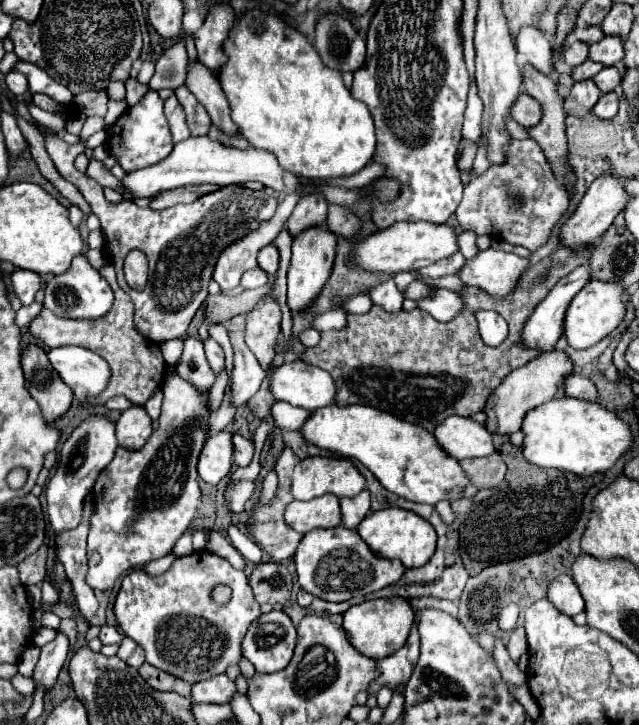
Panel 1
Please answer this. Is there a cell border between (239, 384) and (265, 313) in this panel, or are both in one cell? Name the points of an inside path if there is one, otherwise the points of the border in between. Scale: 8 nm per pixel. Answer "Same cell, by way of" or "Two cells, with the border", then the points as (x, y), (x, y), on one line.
Two cells, with the border (247, 315), (245, 329), (246, 344), (254, 353), (254, 356), (256, 356), (258, 362), (264, 367), (264, 370), (267, 371)

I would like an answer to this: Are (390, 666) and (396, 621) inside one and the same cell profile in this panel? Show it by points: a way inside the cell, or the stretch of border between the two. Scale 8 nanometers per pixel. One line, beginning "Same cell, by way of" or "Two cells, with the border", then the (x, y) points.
Two cells, with the border (375, 661), (400, 650), (406, 644), (412, 626), (416, 624)

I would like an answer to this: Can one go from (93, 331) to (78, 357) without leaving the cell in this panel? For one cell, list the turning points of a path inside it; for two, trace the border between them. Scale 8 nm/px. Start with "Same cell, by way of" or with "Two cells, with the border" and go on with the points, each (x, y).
Two cells, with the border (50, 349), (69, 345), (81, 346), (95, 352), (109, 364), (110, 379), (108, 380), (108, 385), (100, 395), (89, 399), (90, 406)

